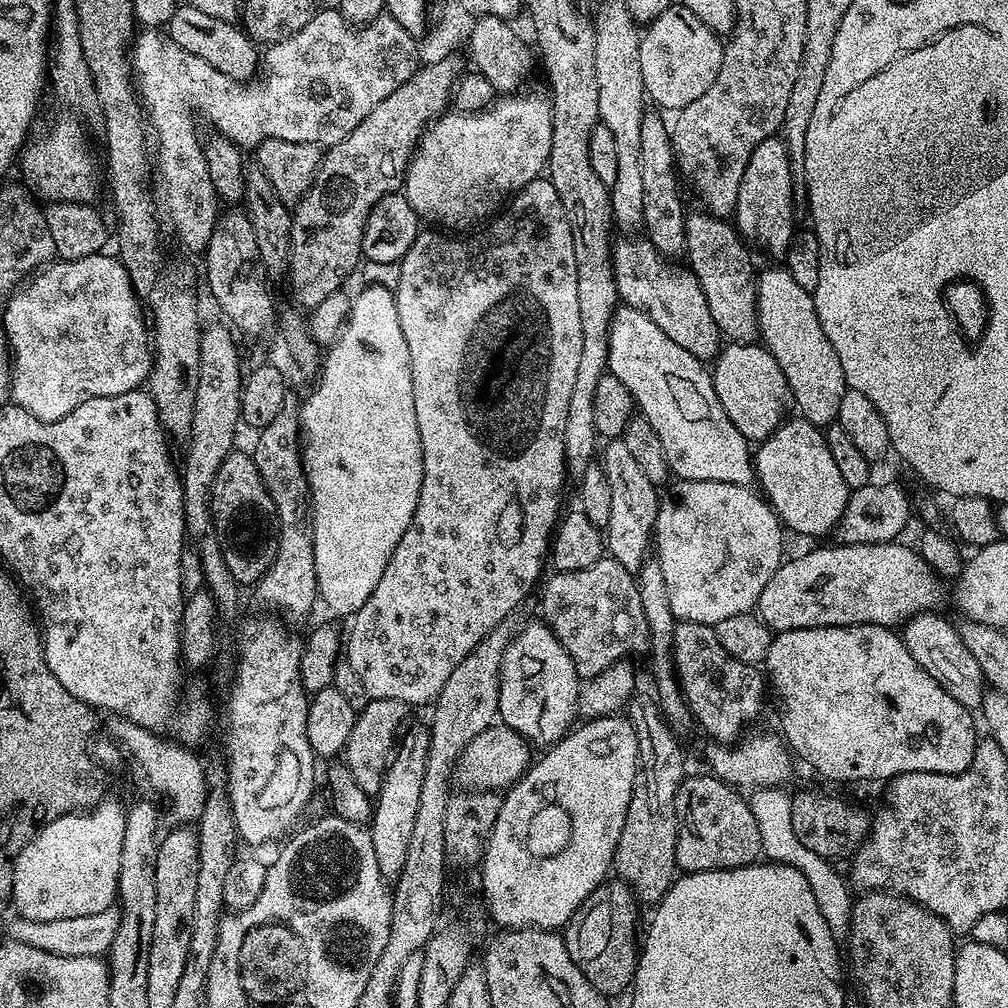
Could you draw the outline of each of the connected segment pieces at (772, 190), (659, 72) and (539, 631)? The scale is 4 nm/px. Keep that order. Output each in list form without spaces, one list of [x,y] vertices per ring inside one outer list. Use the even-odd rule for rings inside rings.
[[[773,138],[762,142],[758,146],[758,150],[754,150],[754,154],[750,154],[750,162],[746,162],[746,174],[742,174],[742,186],[738,186],[738,202],[736,203],[736,211],[734,213],[734,227],[737,232],[745,241],[753,242],[757,240],[758,243],[764,244],[764,248],[772,256],[780,256],[780,258],[787,257],[788,248],[792,244],[792,237],[794,235],[794,227],[792,228],[792,207],[794,207],[794,201],[792,199],[792,185],[794,181],[792,179],[792,167],[788,161],[788,151],[784,145],[783,139]]]
[[[680,3],[662,10],[658,18],[643,29],[638,50],[638,62],[642,62],[642,82],[649,101],[661,109],[679,110],[690,106],[714,86],[718,70],[722,70],[722,54],[725,41],[698,14],[686,10]]]
[[[543,622],[525,623],[506,646],[502,658],[499,719],[515,732],[519,732],[525,740],[533,745],[551,746],[568,735],[574,724],[572,719],[577,719],[581,683],[580,677],[576,675],[574,670],[574,662],[570,662],[570,654],[566,654],[566,650],[562,650],[562,642],[558,642],[552,629]]]

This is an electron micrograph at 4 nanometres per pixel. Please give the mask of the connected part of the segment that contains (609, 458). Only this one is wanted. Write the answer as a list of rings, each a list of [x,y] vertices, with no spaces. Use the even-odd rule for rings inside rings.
[[[623,439],[607,441],[603,445],[602,456],[603,452],[602,463],[612,491],[610,522],[606,529],[606,552],[628,572],[636,574],[640,571],[644,561],[649,559],[650,549],[654,544],[656,515],[660,509],[658,488],[638,467],[638,462],[630,455]]]

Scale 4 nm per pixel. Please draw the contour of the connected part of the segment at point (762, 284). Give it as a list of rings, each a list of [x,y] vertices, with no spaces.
[[[787,267],[768,268],[764,273],[759,273],[756,281],[756,305],[760,323],[759,339],[768,352],[774,354],[778,366],[782,366],[782,374],[786,374],[786,382],[790,382],[795,411],[803,419],[817,426],[833,423],[838,414],[838,406],[842,406],[842,394],[846,385],[842,374],[842,362],[838,362],[838,354],[834,354],[834,346],[830,346],[830,338],[826,338],[822,322],[818,322],[818,310],[812,301],[812,293],[802,290],[802,286],[798,286],[798,282],[790,278]]]

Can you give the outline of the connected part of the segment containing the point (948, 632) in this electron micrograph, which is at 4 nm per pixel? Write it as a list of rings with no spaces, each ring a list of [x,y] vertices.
[[[935,611],[920,612],[903,625],[902,639],[906,650],[910,650],[910,658],[954,698],[963,708],[969,710],[979,709],[980,703],[984,700],[986,681],[982,670],[978,666],[978,658],[966,650],[966,646],[960,637],[959,627],[951,624],[944,616],[936,616]]]

